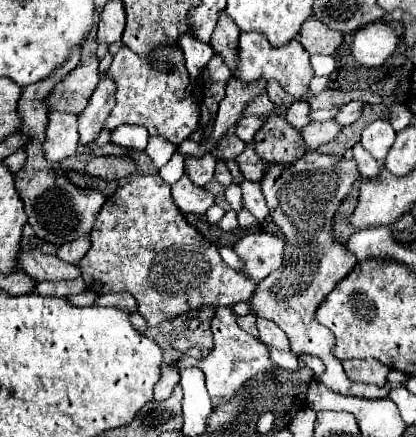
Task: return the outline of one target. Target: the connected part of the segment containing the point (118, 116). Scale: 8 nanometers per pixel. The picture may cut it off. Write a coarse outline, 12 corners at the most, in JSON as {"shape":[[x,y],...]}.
{"shape":[[126,45],[108,75],[116,107],[104,127],[144,125],[180,145],[198,129],[200,102],[178,47],[156,71]]}

